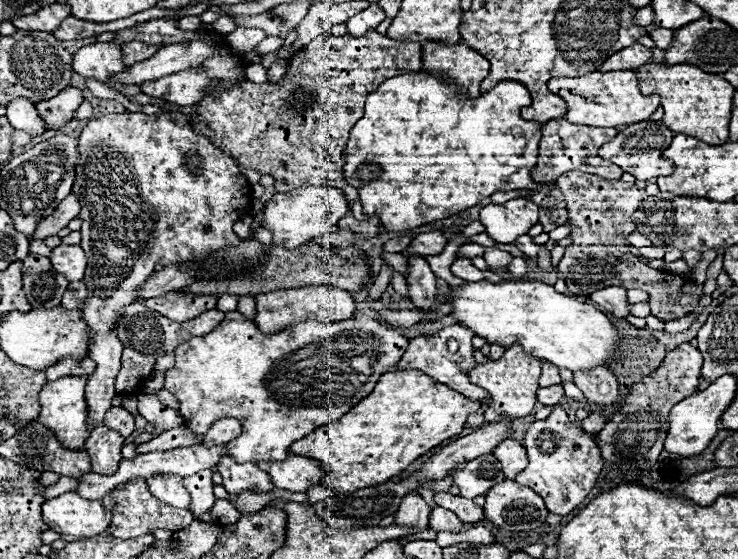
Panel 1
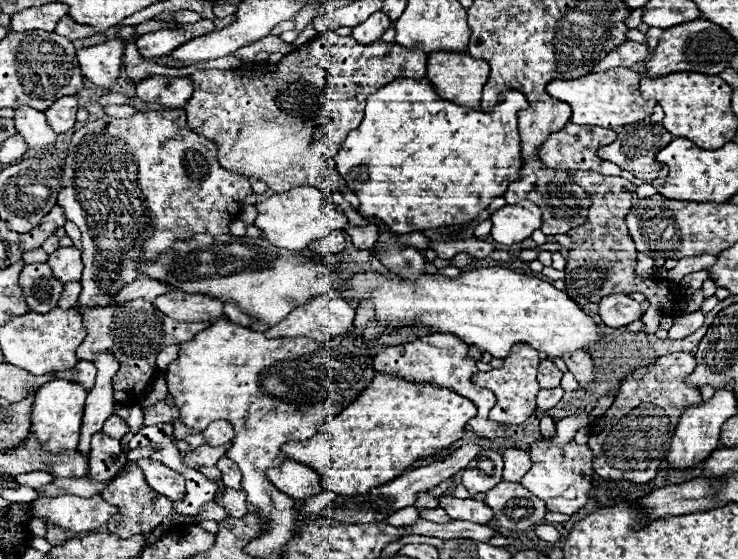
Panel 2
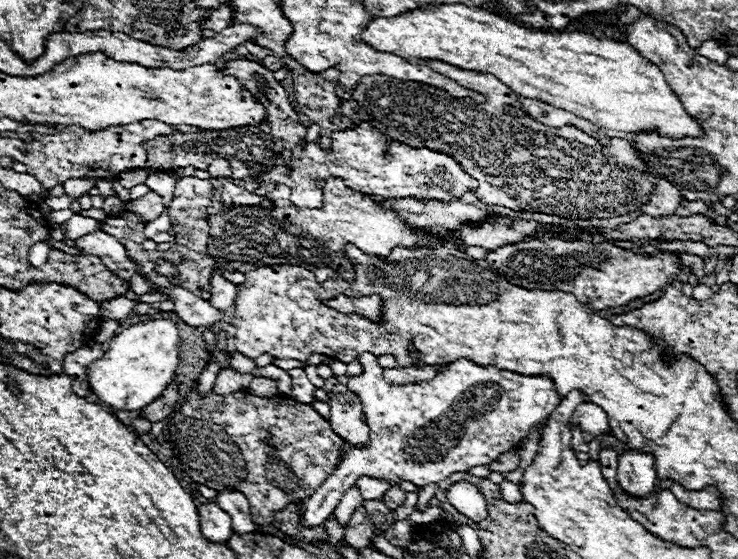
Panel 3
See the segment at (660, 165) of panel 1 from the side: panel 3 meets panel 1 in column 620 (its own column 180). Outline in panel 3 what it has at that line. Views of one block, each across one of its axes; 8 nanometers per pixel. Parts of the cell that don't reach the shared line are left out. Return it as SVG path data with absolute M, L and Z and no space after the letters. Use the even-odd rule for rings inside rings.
M240 126L240 128L228 128L228 130L202 130L196 128L192 132L176 130L170 136L158 136L146 142L146 170L126 170L122 178L118 178L118 184L124 188L132 188L136 184L144 184L148 176L176 170L184 166L194 166L198 170L206 170L210 178L232 178L232 180L246 180L246 178L258 178L266 172L270 172L274 166L282 164L282 142L266 134L260 126ZM210 134L222 134L218 138L210 138Z

